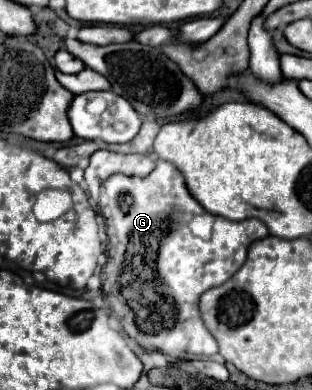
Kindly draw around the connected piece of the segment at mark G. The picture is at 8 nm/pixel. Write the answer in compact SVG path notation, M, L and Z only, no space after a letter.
M162 159L156 161L156 169L148 177L128 177L122 173L112 175L110 179L104 181L104 191L108 195L106 205L108 217L118 237L118 243L104 267L104 293L110 307L114 307L114 315L122 321L124 331L142 347L150 351L162 351L164 355L176 359L180 359L184 353L202 357L216 355L218 343L202 321L198 297L206 289L228 281L244 265L250 243L264 239L268 235L268 227L260 219L244 219L244 221L216 219L210 241L194 237L188 229L188 221L196 213L204 213L204 209L190 195L182 173L172 163Z

